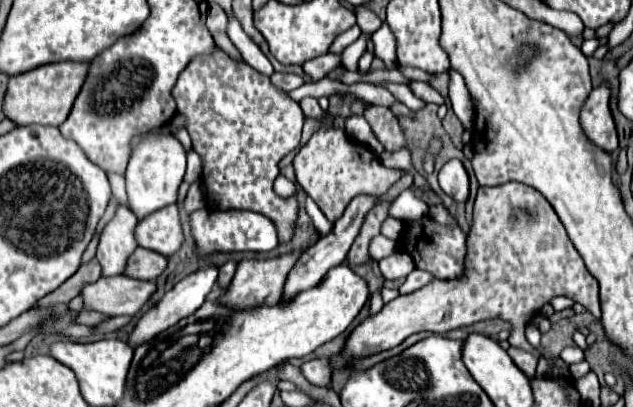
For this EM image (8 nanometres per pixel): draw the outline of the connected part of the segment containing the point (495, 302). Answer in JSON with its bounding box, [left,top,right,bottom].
[331,182,601,368]

